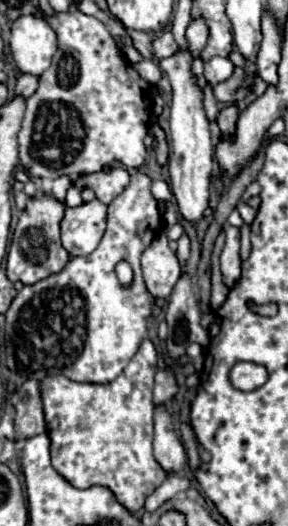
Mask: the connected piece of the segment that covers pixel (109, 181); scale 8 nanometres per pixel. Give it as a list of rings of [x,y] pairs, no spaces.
[[[111,168],[109,172],[95,172],[73,178],[73,186],[81,192],[85,188],[91,188],[99,202],[109,204],[115,200],[127,186],[129,186],[129,172],[125,168]]]

